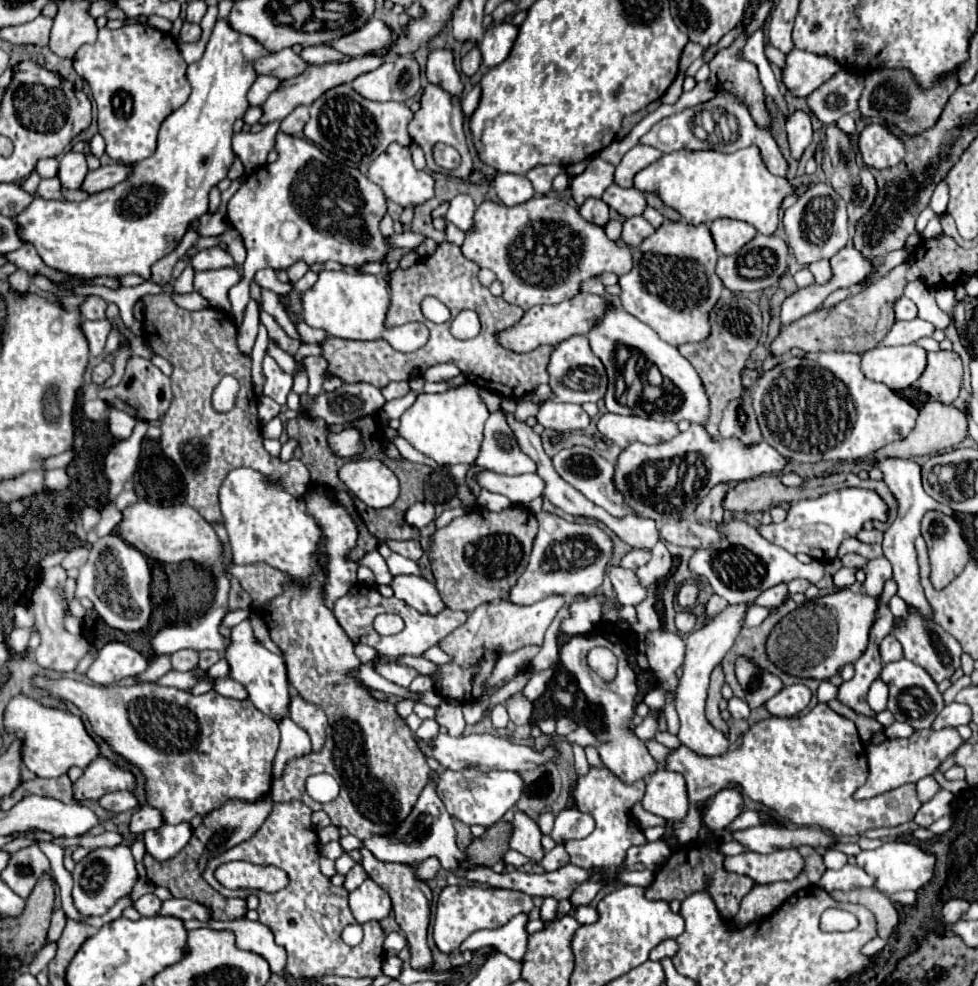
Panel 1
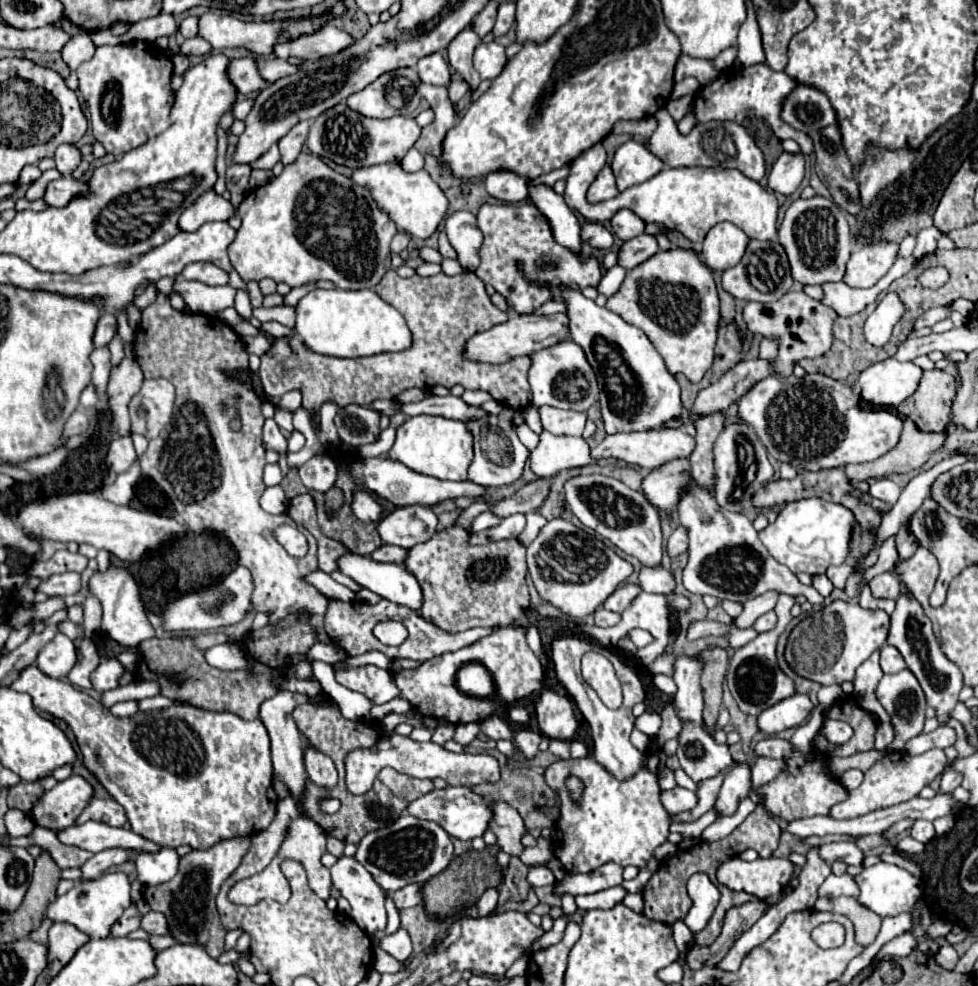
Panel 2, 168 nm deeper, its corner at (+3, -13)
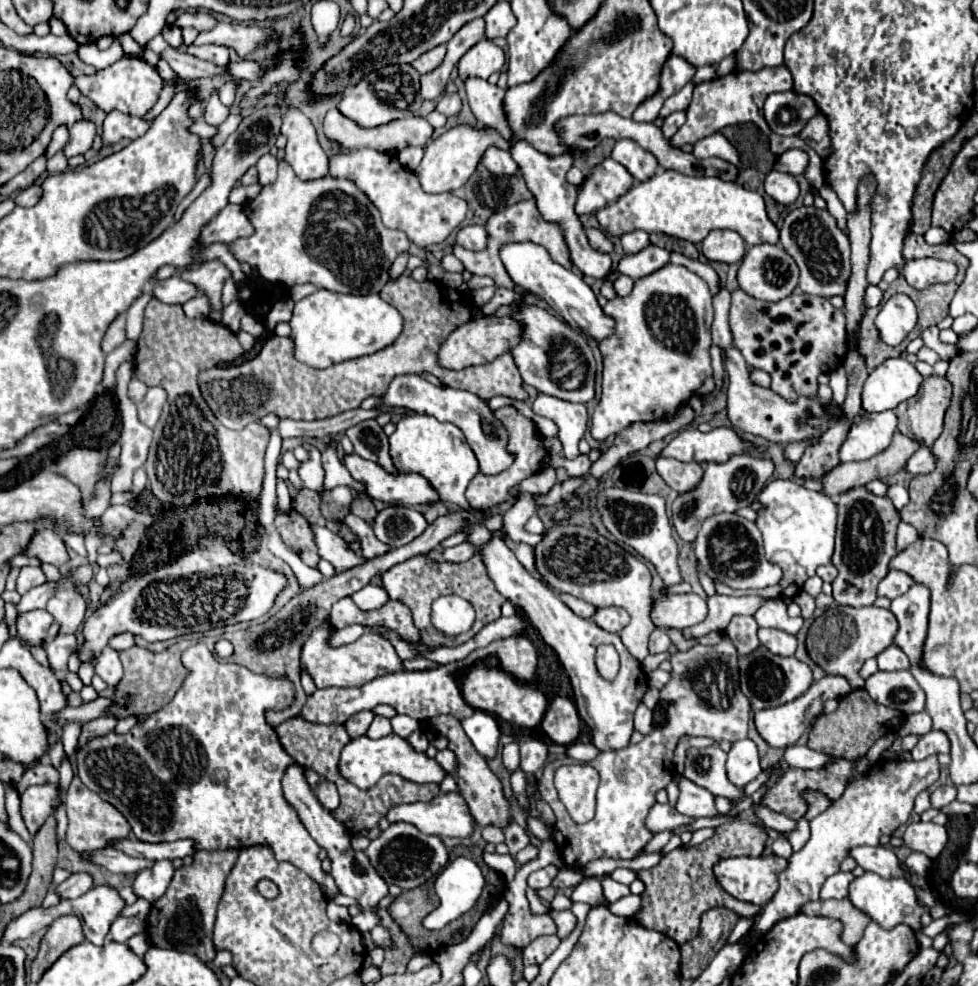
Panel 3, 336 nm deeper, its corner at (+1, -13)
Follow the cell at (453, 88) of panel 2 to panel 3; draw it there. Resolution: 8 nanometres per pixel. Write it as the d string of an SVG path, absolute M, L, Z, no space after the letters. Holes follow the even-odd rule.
M444 94L438 100L436 110L442 112L444 116L456 116L460 112L460 106L462 106L462 102L460 102L460 96L458 94Z

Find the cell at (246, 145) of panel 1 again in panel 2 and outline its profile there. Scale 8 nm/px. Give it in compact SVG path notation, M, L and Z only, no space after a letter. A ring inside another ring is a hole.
M274 144L274 146L270 146L270 150L264 152L258 160L250 162L250 166L252 166L254 170L272 170L272 166L274 166L278 160L280 160L280 152L278 146Z

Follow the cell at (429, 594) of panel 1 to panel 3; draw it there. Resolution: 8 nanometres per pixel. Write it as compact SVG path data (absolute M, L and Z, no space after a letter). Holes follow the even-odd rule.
M312 524L310 528L312 528L314 540L316 540L320 558L328 560L336 568L336 572L344 572L344 570L350 570L352 566L356 566L360 562L366 562L364 558L360 558L358 554L354 554L346 546L346 542L340 536L336 536L334 532L330 532L328 528L316 526L316 524Z

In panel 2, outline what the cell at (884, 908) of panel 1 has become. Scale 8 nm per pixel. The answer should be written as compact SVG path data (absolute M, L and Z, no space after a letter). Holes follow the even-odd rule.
M844 896L834 898L834 900L818 898L814 908L848 916L854 922L856 938L858 938L858 944L862 944L862 946L870 946L876 940L880 926L882 926L882 918L878 914L874 914L870 908L862 906L856 898L844 898Z

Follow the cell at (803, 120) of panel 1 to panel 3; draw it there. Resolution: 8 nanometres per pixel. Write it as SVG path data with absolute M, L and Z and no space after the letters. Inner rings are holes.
M776 170L766 176L764 186L766 186L766 194L784 206L790 206L800 194L800 188L798 188L798 182L794 180L794 176L776 172Z

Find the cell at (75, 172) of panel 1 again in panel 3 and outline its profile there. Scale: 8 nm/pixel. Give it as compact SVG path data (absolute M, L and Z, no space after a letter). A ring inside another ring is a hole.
M78 120L74 122L74 126L70 128L70 140L68 144L64 146L64 152L66 156L76 156L76 154L84 154L86 150L92 148L92 140L96 136L96 126L92 120Z

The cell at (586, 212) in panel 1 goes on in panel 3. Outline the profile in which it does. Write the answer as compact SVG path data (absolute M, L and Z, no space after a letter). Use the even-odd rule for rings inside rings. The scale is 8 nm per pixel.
M588 228L586 230L586 236L588 236L588 242L594 250L598 252L612 252L612 242L608 240L608 236L602 232L602 230L596 230L596 228Z

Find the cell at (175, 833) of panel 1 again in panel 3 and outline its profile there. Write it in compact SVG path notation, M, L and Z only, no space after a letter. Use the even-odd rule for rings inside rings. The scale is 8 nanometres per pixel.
M156 862L156 866L152 870L142 870L136 876L132 890L138 898L144 898L152 904L164 896L172 876L174 876L172 862Z

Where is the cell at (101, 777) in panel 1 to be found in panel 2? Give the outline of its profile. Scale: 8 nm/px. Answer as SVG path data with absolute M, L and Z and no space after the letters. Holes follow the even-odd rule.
M72 774L42 796L42 802L32 810L32 820L48 830L66 828L76 822L92 798L94 786L86 778Z

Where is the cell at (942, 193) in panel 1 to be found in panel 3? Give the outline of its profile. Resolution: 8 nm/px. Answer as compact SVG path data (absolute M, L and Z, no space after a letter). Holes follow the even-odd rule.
M930 228L924 236L926 236L928 244L944 244L950 238L950 234L944 228Z

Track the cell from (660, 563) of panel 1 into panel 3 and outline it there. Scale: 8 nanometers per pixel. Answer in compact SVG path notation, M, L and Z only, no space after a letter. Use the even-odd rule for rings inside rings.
M750 454L730 458L724 464L708 464L698 486L678 494L672 504L672 522L678 536L684 542L692 542L704 518L718 512L736 512L738 508L750 506L756 500L756 494L760 494L760 490L770 480L772 472L774 472L774 464L768 458L756 458Z

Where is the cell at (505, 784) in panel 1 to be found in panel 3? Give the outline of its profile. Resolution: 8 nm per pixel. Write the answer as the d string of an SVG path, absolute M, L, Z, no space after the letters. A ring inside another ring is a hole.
M458 792L438 794L432 802L396 804L386 812L384 820L390 824L408 822L424 834L436 834L442 838L468 838L474 828L474 818L468 804Z

